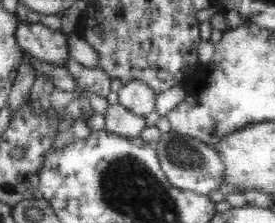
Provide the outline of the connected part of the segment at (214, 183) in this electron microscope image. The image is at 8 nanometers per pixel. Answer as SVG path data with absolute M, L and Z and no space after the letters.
M174 130L161 133L160 141L154 143L161 169L169 183L182 190L189 190L208 196L225 183L225 166L214 148L190 136L176 133Z

